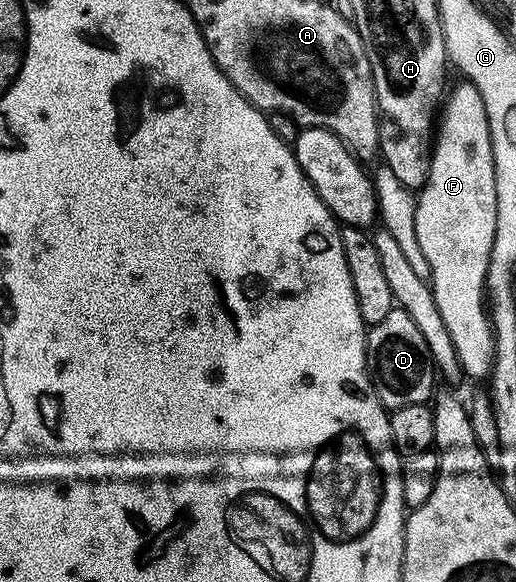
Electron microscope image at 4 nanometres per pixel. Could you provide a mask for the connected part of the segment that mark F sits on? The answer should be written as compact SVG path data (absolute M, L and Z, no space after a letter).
M470 83L462 84L456 87L452 97L450 94L442 102L437 117L427 183L418 190L415 202L417 243L429 261L431 292L435 294L437 311L441 311L441 319L445 319L445 327L453 339L464 374L468 378L487 379L491 376L491 365L495 361L495 333L491 329L489 309L485 304L485 290L497 223L497 179L485 103L481 103L477 87Z

